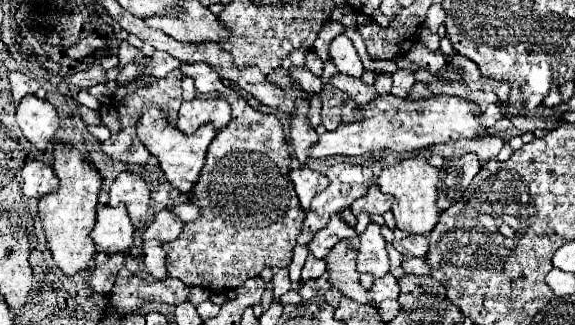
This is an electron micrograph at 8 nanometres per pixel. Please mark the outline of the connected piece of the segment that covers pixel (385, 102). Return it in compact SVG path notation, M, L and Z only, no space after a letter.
M388 94L372 100L366 106L360 106L360 110L364 110L364 122L340 124L338 130L324 132L320 136L320 142L312 146L310 158L326 158L334 154L362 156L366 152L378 150L416 152L440 142L486 136L484 128L478 124L480 112L474 112L476 106L456 96L432 96L428 100L412 102L408 98L396 98Z

